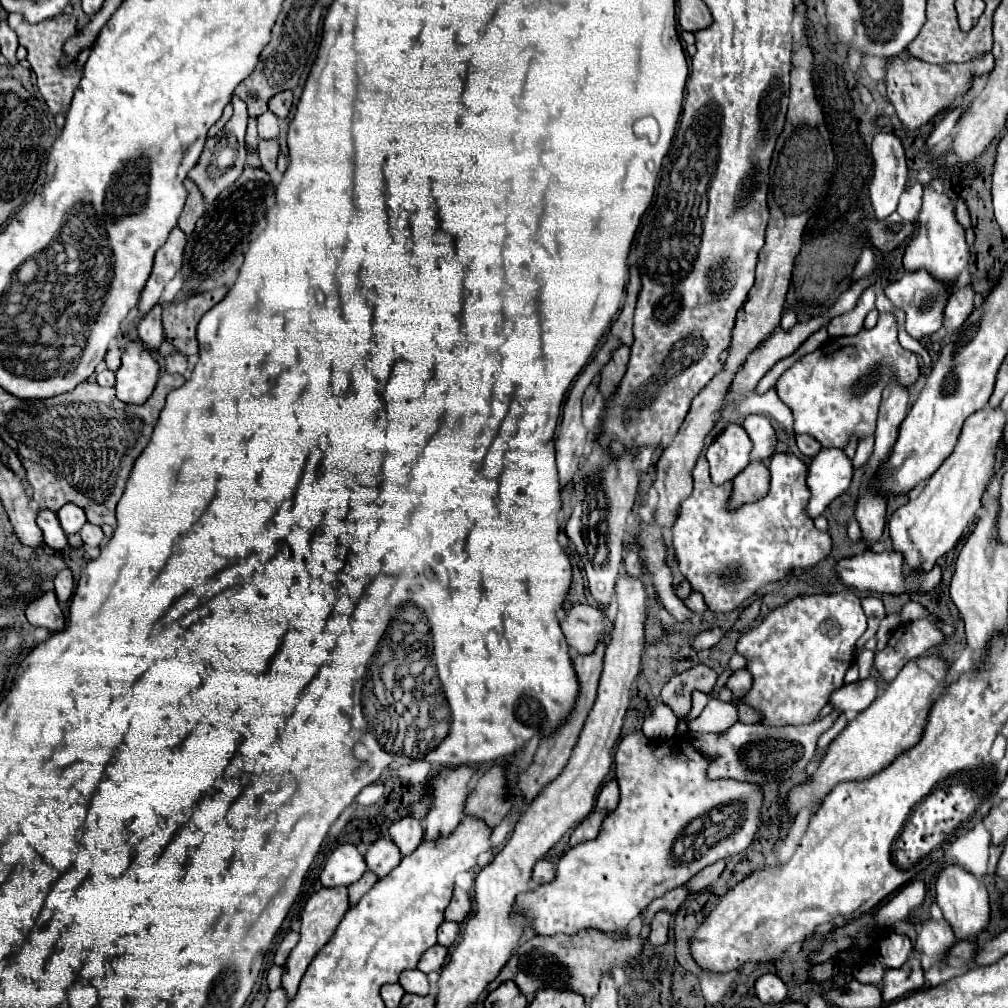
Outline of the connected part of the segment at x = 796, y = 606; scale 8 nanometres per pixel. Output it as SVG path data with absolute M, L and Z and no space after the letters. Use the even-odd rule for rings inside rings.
M853 588L791 598L737 640L737 652L747 660L745 668L753 676L753 686L743 702L761 712L765 726L815 722L829 696L843 686L843 676L855 658L855 644L865 630L867 616ZM825 624L831 626L827 632Z

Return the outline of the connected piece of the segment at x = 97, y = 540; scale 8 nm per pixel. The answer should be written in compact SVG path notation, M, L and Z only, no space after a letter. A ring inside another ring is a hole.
M85 524L83 528L81 528L81 538L83 538L83 542L87 544L87 546L99 546L101 544L101 540L103 540L103 530L101 530L101 526L97 526L97 524Z

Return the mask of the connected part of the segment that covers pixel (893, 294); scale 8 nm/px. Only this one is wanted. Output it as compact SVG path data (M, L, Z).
M919 270L919 272L913 272L913 274L903 274L901 280L893 282L885 288L885 296L893 302L893 306L897 310L905 312L905 332L911 338L921 340L923 336L933 334L941 328L943 308L945 308L945 302L949 298L949 292L939 282L935 282L927 272Z

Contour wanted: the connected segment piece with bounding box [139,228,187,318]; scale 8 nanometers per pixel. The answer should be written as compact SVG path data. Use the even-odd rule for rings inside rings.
M173 228L165 246L157 250L153 272L145 284L143 294L141 294L139 318L145 316L145 312L149 312L149 308L153 308L161 300L161 294L163 294L167 282L173 280L173 276L177 274L177 270L181 266L185 244L187 244L185 232L181 228Z

